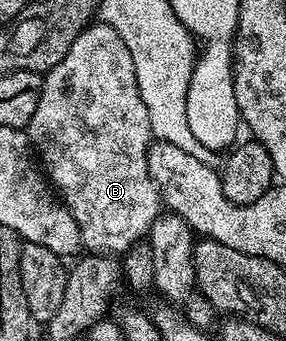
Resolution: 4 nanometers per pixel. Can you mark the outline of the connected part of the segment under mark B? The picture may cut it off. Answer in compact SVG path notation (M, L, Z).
M103 23L87 25L78 39L70 43L66 59L43 74L43 79L38 107L34 107L34 115L26 127L39 164L47 180L58 190L70 215L74 215L83 248L96 255L123 255L147 238L162 212L160 189L148 174L146 163L148 147L154 140L150 115L138 91L130 47L126 47L122 35L118 35L114 27Z

